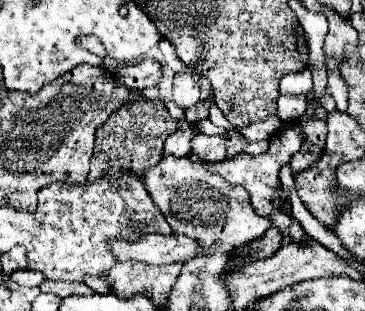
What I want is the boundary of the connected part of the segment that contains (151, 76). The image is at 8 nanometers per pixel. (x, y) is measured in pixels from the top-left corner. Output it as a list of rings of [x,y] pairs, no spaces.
[[[143,59],[143,61],[137,61],[129,67],[119,69],[115,75],[117,75],[121,85],[125,85],[129,89],[135,89],[135,91],[143,91],[147,87],[159,85],[159,79],[163,77],[163,71],[159,69],[157,61]]]

